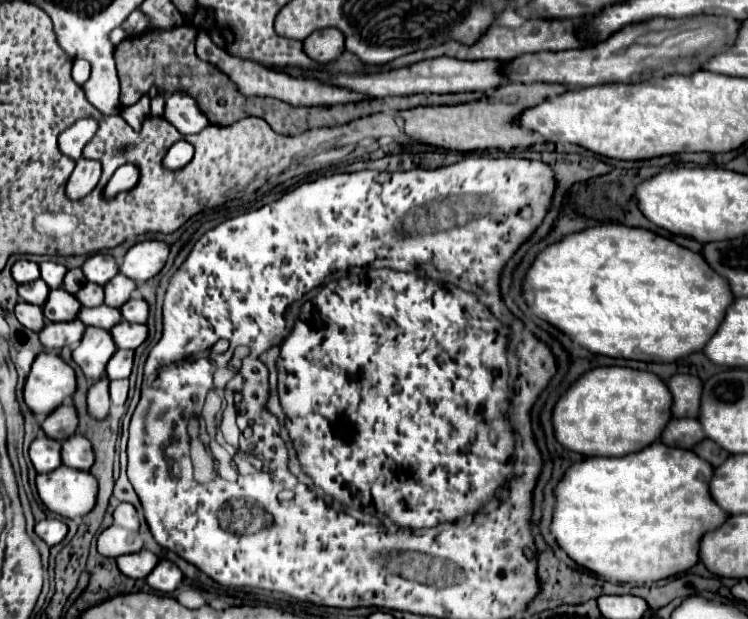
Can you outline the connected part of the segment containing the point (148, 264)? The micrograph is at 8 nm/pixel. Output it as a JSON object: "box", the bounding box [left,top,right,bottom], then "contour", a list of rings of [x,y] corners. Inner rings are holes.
{"box":[120,240,170,282],"contour":[[[144,240],[134,244],[120,264],[120,272],[134,282],[146,282],[154,278],[168,260],[170,246],[160,240]]]}

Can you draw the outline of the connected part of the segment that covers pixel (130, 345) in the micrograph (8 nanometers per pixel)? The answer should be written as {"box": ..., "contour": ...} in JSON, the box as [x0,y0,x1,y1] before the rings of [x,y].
{"box":[110,320,148,350],"contour":[[[122,320],[110,330],[110,334],[114,336],[114,342],[118,348],[134,350],[146,340],[148,326],[146,324],[128,324],[126,320]]]}

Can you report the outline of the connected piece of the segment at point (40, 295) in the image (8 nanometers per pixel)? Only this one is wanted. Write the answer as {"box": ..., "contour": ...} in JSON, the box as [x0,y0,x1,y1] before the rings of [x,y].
{"box":[18,280,50,306],"contour":[[[34,280],[32,284],[20,284],[18,286],[20,298],[28,304],[42,306],[44,300],[48,298],[48,292],[50,292],[50,288],[48,288],[48,284],[44,284],[44,280]]]}

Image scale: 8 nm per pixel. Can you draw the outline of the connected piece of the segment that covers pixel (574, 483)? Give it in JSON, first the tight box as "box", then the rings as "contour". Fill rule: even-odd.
{"box":[552,442,728,586],"contour":[[[654,442],[648,448],[620,456],[620,458],[586,458],[574,464],[556,488],[556,508],[552,520],[552,534],[560,548],[580,566],[598,574],[606,582],[630,582],[636,586],[652,584],[674,574],[686,572],[698,564],[696,548],[704,526],[708,532],[728,520],[728,512],[720,510],[708,494],[708,480],[712,480],[714,466],[692,450],[672,448]]]}

